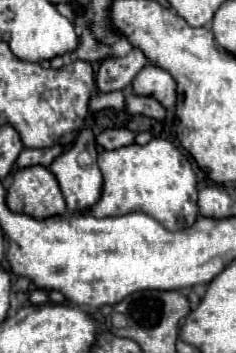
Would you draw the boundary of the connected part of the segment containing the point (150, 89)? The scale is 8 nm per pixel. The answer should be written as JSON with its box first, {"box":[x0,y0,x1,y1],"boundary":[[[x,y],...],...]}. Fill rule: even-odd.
{"box":[131,63,177,109],"boundary":[[[151,63],[145,65],[145,69],[141,69],[141,73],[137,73],[131,87],[133,87],[133,93],[137,93],[137,95],[157,97],[157,101],[161,101],[161,105],[165,105],[167,109],[173,107],[177,101],[173,77],[165,69],[155,67]]]}

